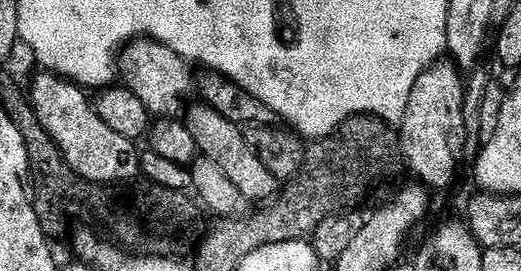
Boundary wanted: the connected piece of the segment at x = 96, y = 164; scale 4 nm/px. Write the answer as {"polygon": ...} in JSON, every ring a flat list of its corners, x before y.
{"polygon":[[40,72,40,75,33,80,32,86,30,85,32,106,36,109,38,120,45,132,58,144,61,154,64,155,64,161,73,175,81,174,88,182,131,183,133,181,131,178,135,174,141,173,141,151,136,150,137,143,131,138,114,132,114,128,110,128,110,124,106,124,106,120,102,120,102,116,98,116,95,105,90,101,90,98,88,102,87,96,83,93,87,94,77,83,65,80,51,72]]}

